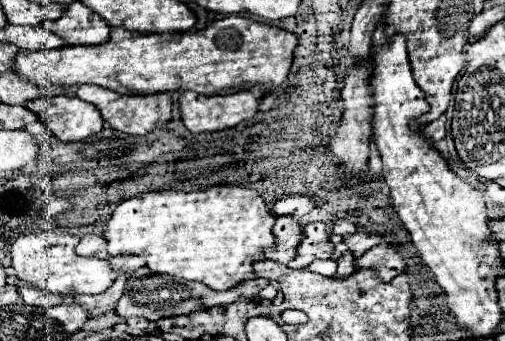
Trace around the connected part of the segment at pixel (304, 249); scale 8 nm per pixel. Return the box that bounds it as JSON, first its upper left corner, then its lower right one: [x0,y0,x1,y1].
[287,222,335,270]

